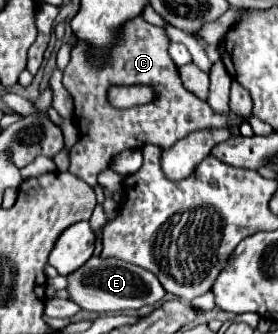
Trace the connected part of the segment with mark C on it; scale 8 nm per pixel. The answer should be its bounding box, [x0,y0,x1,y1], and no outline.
[63,17,247,185]

